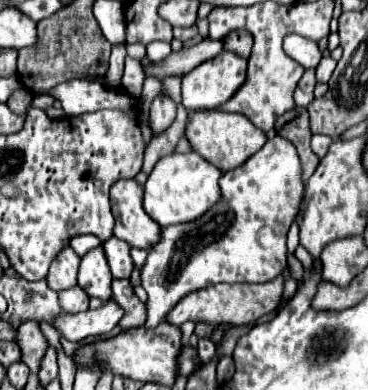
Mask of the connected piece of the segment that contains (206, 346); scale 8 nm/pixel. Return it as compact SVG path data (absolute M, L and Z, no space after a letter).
M204 336L204 338L200 338L200 340L198 340L198 352L200 352L202 362L206 364L206 362L208 362L208 360L214 356L216 346L214 346L214 342L212 342L208 336Z

